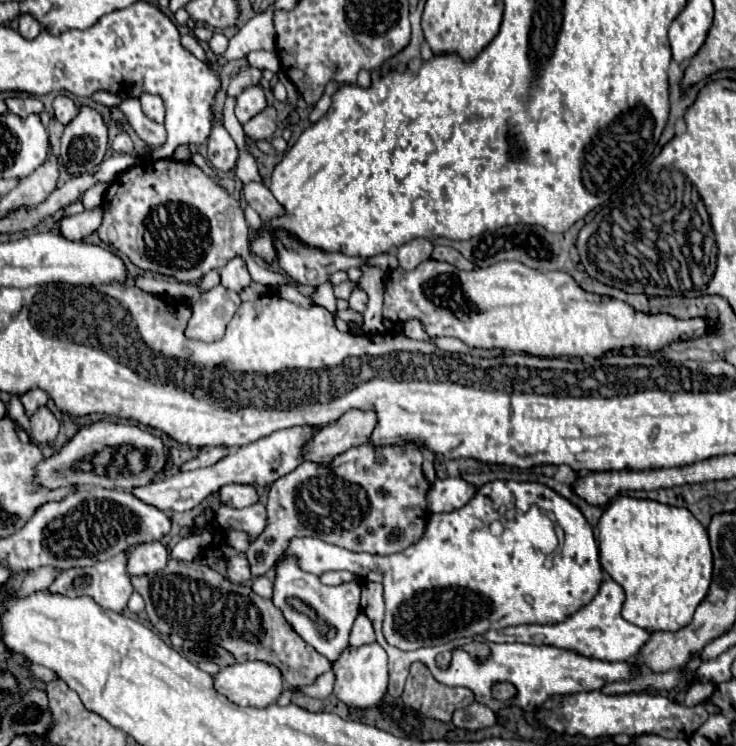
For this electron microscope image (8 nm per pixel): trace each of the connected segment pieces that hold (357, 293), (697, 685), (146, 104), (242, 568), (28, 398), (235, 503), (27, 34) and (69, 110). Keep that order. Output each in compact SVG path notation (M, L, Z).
M355 288L349 298L349 308L357 310L357 312L365 312L365 306L367 306L367 294L361 288Z
M693 682L691 688L687 690L685 704L687 704L687 706L697 706L697 704L701 704L701 702L705 702L705 700L711 698L713 690L715 690L715 686L709 684L709 682Z
M143 94L141 98L141 108L145 112L147 118L163 124L165 122L165 104L161 100L161 96L155 96L155 94Z
M243 554L227 558L227 578L231 582L249 582L251 580L249 564L247 564L247 558Z
M35 388L35 390L27 392L27 394L23 394L23 396L21 396L21 402L23 402L23 406L25 406L25 414L31 418L41 406L45 406L45 404L49 402L49 396L47 396L43 390Z
M229 484L219 490L219 502L231 508L247 508L257 502L257 492L247 484Z
M27 14L19 18L19 34L21 34L23 38L33 40L35 36L39 36L39 32L41 32L41 24L39 24L37 20L33 20L33 18L27 16Z
M57 96L57 120L63 124L63 126L67 126L75 116L77 116L77 106L73 104L73 100L71 98L67 98L67 96Z

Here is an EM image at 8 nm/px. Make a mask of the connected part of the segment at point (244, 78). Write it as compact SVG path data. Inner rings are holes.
M243 66L243 68L239 70L239 74L231 80L231 86L229 86L227 94L229 94L229 96L239 96L245 88L259 86L261 76L263 76L263 74L261 74L261 70L253 68L253 66ZM233 86L235 86L235 88L233 88Z

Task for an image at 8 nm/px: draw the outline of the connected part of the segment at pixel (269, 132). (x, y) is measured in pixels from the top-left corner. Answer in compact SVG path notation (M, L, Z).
M267 106L263 112L253 116L243 126L247 138L251 138L251 140L271 140L275 128L277 128L277 114L275 114L275 108L271 108L271 106Z

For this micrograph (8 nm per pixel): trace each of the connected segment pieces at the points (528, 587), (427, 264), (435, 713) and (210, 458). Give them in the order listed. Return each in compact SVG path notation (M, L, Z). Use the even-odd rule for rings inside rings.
M513 480L487 482L463 508L449 514L431 514L421 540L391 556L351 552L319 538L295 538L285 554L297 556L299 566L317 576L329 570L349 570L361 580L379 582L385 596L383 634L387 644L399 650L449 644L457 638L485 634L491 628L501 630L515 624L555 624L571 616L571 612L577 612L583 604L589 604L601 584L599 548L593 530L579 508L543 484ZM493 522L501 522L501 536L489 532ZM555 522L563 530L563 540L555 534Z
M425 260L413 270L397 268L391 272L385 284L383 316L393 324L403 324L417 318L423 330L431 338L453 336L463 340L471 348L501 348L511 352L523 352L543 358L575 358L575 356L603 356L615 348L647 348L651 352L661 350L677 338L697 338L709 332L705 320L675 320L667 314L643 316L621 300L595 296L581 290L565 272L539 272L521 262L499 262L489 268L477 268L471 272L457 270L447 262Z
M423 662L411 664L401 698L411 710L439 722L451 722L455 710L465 708L475 700L469 688L447 688L439 684Z
M205 448L201 450L199 456L195 456L193 460L185 462L181 466L183 472L189 472L189 470L197 470L197 468L205 468L205 466L211 466L215 462L219 462L223 456L227 454L227 448Z

